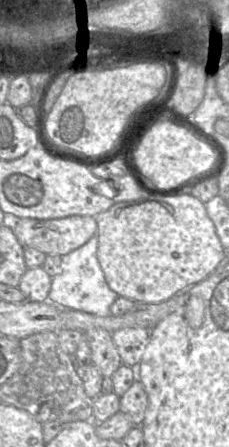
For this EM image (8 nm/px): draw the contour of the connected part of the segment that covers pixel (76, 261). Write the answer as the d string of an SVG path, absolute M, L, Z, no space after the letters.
M95 234L78 249L62 256L61 273L52 277L48 301L60 309L73 309L100 317L110 315L110 307L119 297L108 286L97 258L98 236Z

